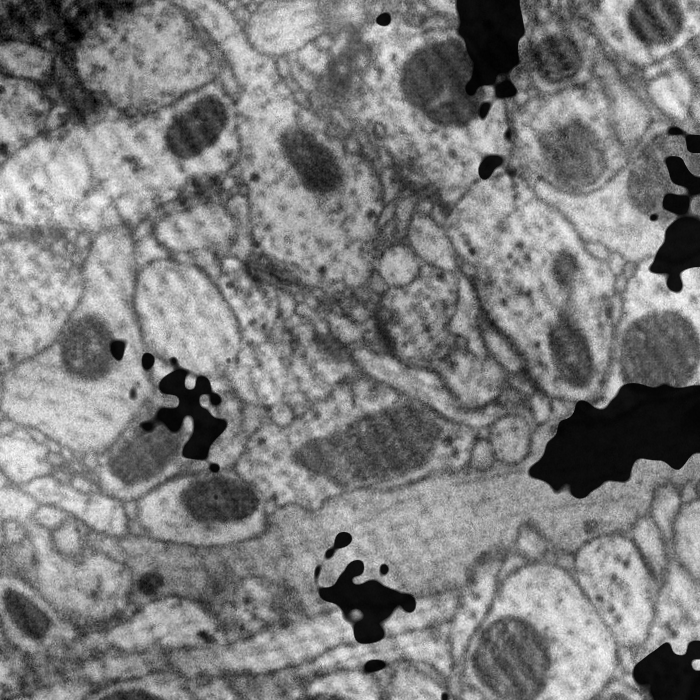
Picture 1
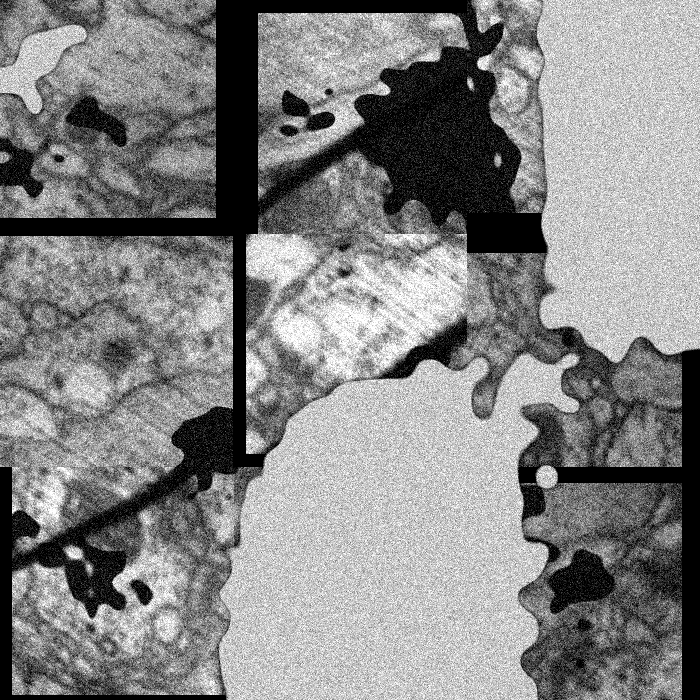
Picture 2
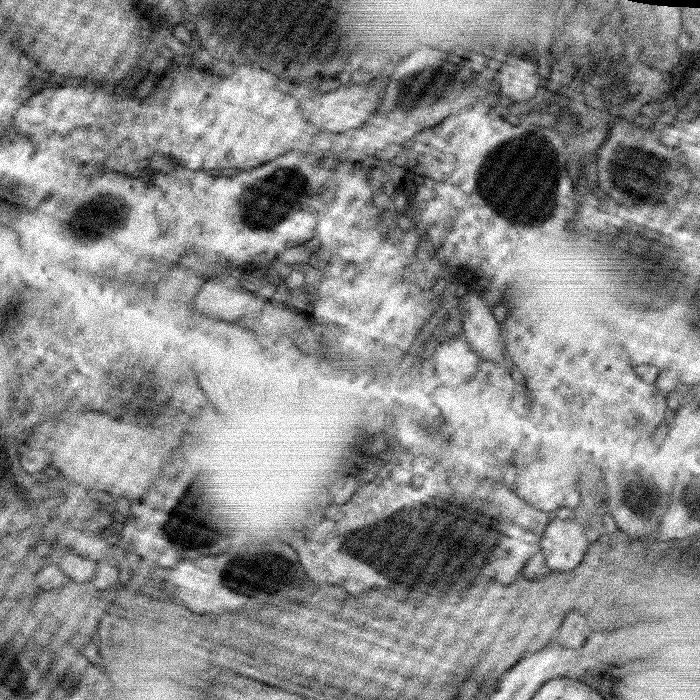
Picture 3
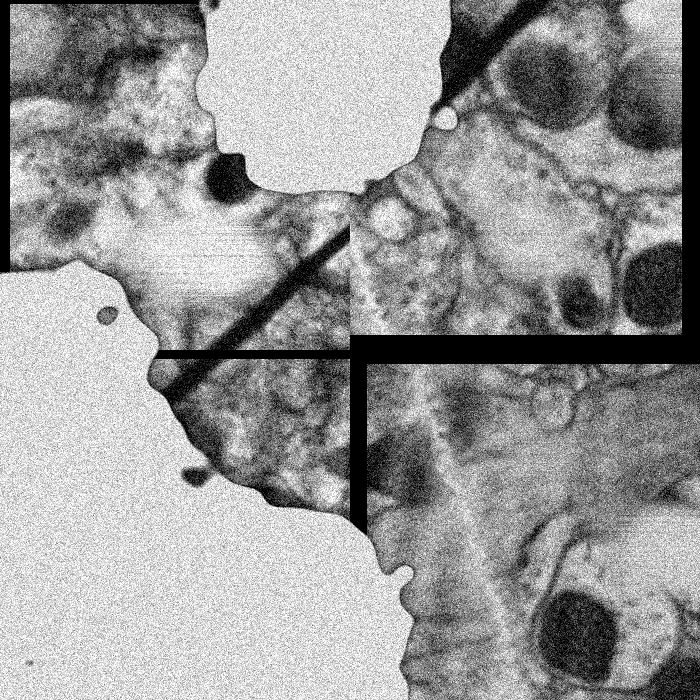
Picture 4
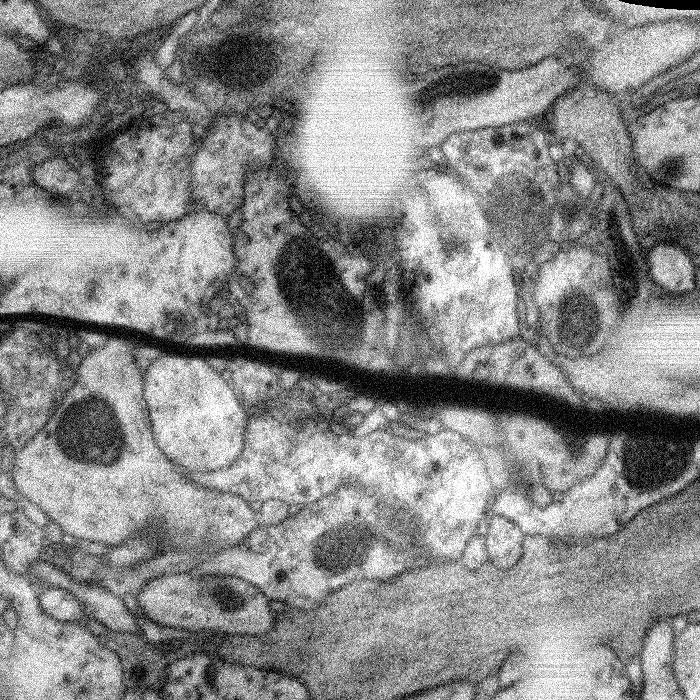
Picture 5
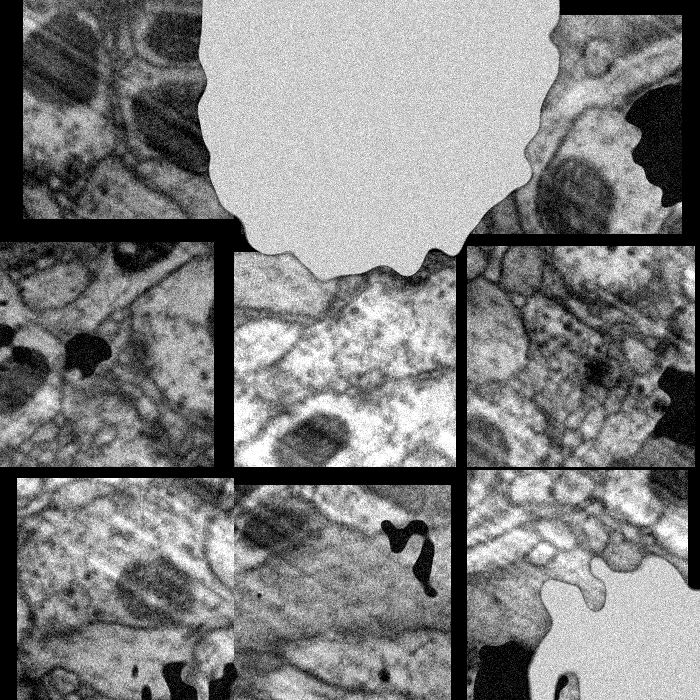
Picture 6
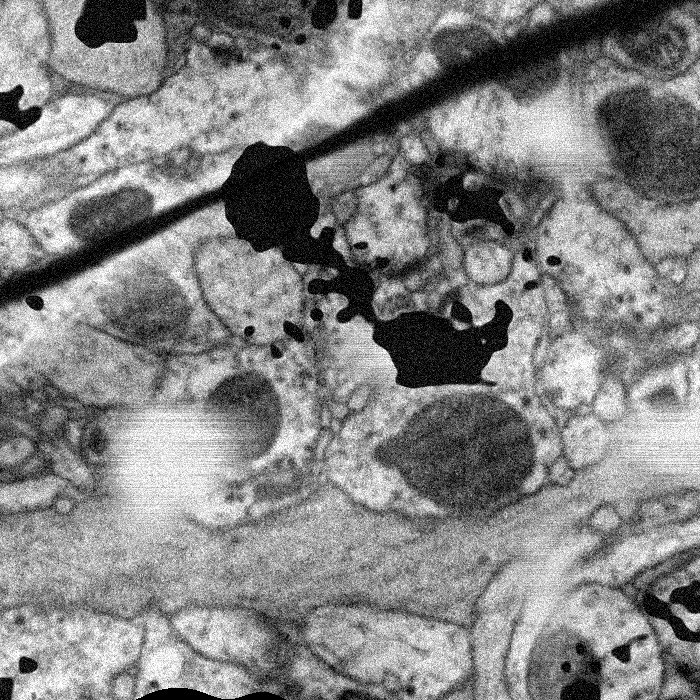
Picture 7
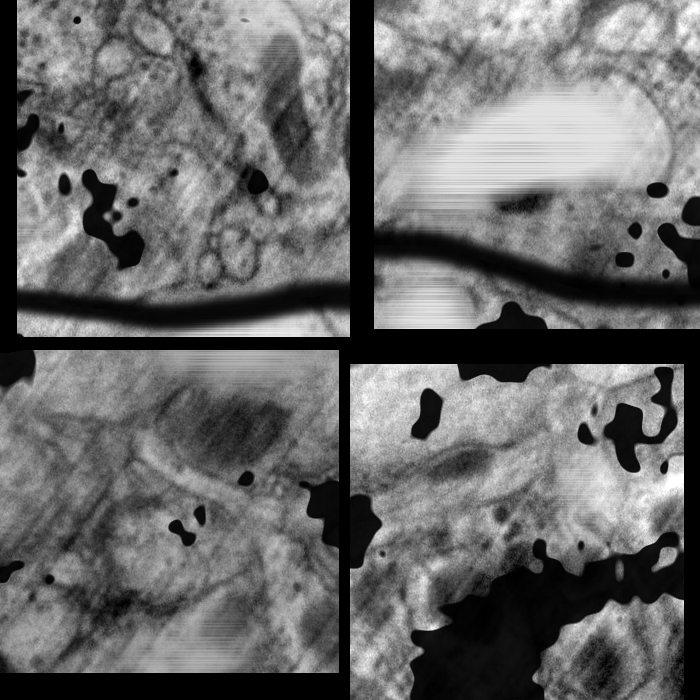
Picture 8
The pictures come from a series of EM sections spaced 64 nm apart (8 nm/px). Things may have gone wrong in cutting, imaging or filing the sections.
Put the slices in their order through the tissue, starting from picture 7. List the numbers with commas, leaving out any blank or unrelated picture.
7, 6, 3, 4, 1, 8, 5, 2

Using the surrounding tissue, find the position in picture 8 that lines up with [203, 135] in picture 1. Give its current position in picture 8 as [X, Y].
[237, 628]

